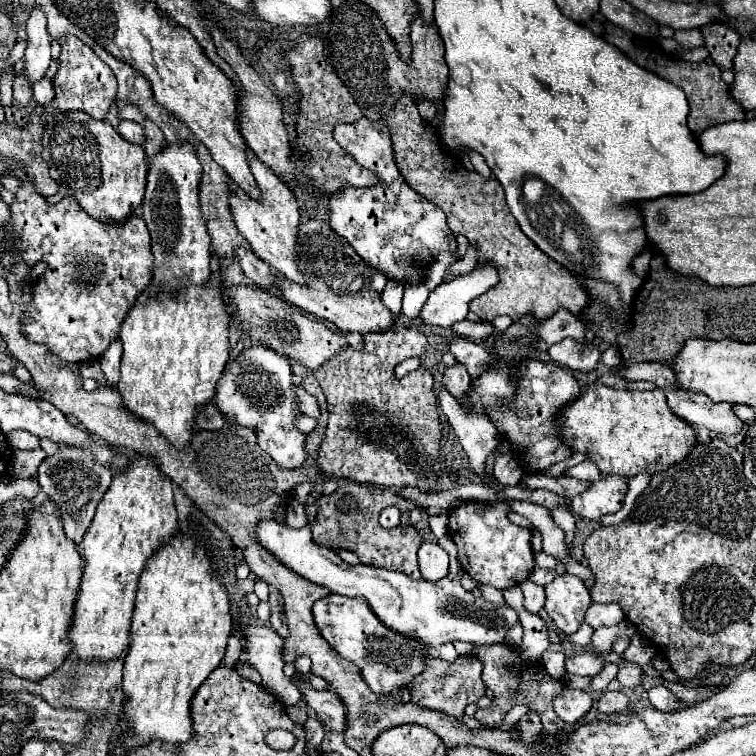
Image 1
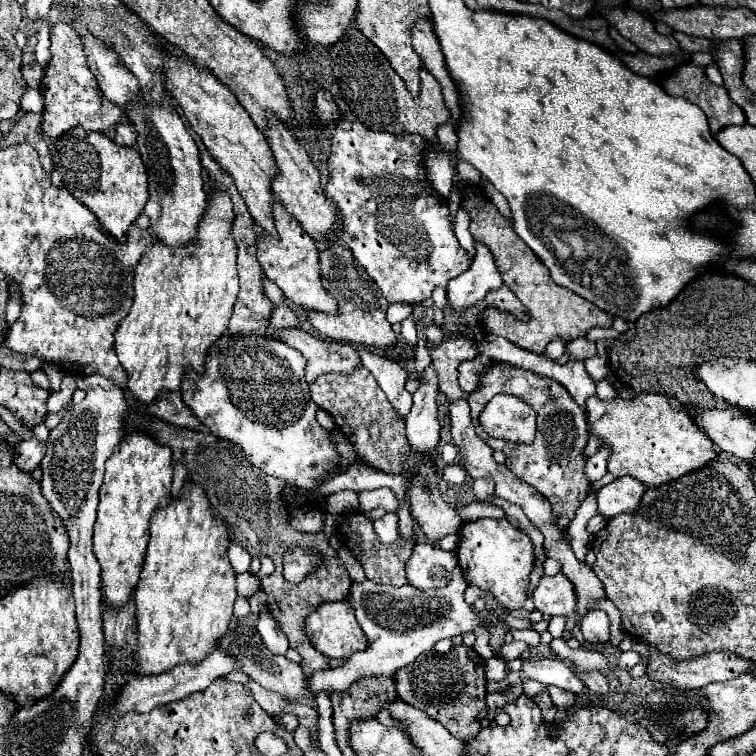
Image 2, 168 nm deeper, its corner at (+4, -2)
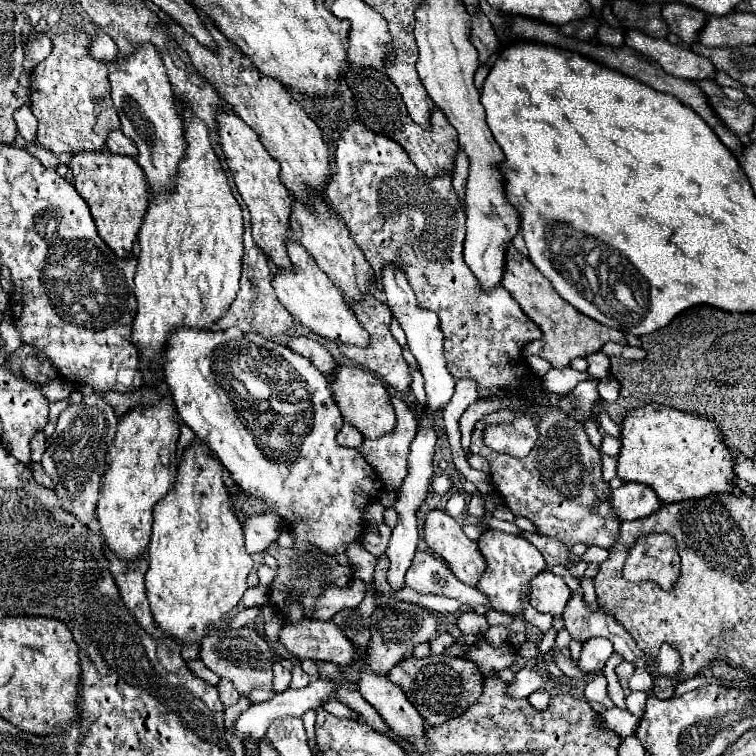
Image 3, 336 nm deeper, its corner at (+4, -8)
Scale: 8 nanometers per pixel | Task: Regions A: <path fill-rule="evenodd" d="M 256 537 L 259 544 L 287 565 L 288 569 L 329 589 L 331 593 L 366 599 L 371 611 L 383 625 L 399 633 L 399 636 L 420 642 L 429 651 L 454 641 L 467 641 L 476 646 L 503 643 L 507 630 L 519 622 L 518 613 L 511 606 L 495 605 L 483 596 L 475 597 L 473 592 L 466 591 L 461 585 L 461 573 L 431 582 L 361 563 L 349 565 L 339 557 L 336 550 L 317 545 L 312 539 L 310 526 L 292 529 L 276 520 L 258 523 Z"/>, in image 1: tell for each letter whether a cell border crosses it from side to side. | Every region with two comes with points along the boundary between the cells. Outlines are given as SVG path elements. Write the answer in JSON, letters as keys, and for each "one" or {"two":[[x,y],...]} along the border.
{"A":"one"}

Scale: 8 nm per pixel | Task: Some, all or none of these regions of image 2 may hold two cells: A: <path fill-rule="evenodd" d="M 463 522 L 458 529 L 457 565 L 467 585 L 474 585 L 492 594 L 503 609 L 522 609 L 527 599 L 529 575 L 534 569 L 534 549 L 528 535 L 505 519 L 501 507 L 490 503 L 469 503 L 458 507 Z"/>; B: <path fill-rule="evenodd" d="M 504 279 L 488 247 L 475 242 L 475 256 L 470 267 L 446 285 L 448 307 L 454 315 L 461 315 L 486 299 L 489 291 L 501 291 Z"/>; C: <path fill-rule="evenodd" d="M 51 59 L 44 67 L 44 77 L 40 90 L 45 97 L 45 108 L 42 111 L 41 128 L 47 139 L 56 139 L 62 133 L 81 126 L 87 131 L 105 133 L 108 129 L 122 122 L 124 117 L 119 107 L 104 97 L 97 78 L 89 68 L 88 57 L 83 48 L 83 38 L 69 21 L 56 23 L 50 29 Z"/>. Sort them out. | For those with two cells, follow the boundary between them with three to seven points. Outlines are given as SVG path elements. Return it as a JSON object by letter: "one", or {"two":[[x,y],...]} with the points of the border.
{"A":{"two":[[504,518],[481,517],[464,522]]},"B":"one","C":"one"}

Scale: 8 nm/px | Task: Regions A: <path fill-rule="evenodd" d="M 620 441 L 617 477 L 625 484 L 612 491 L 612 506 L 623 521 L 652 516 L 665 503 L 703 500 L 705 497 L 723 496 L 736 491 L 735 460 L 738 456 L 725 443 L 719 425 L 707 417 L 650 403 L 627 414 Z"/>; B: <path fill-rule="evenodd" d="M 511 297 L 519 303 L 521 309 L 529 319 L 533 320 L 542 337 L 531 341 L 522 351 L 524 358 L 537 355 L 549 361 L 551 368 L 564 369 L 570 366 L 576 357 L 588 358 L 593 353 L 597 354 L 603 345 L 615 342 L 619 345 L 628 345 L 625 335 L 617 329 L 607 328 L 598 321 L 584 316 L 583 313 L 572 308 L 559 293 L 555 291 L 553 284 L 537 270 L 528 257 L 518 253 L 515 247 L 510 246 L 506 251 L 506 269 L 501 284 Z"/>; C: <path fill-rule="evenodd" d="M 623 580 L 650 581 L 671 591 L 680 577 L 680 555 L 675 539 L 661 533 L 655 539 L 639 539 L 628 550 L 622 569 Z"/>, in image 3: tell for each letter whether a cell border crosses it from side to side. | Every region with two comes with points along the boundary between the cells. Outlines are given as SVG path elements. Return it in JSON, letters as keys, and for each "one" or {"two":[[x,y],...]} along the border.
{"A":{"two":[[625,482],[634,481],[646,484],[662,503]]},"B":"one","C":"one"}

